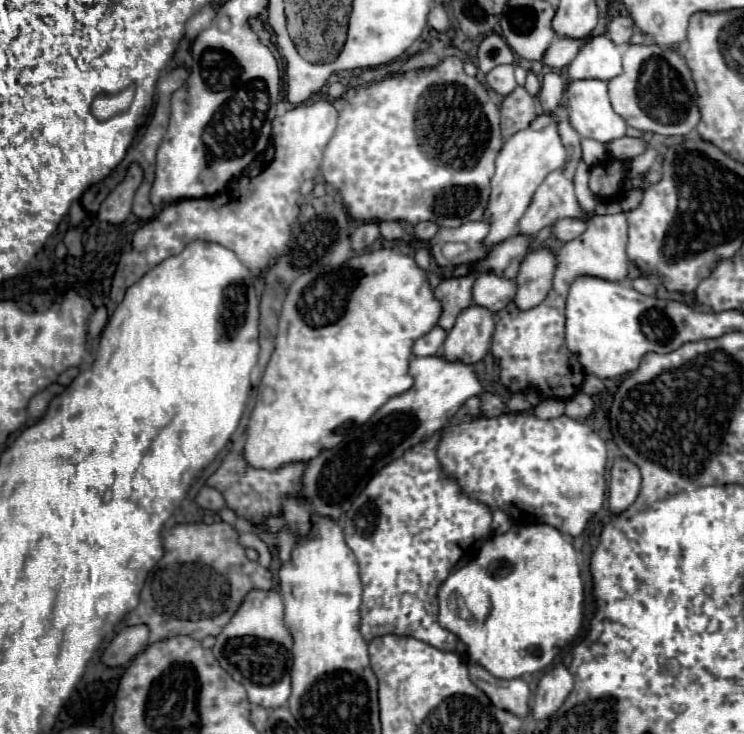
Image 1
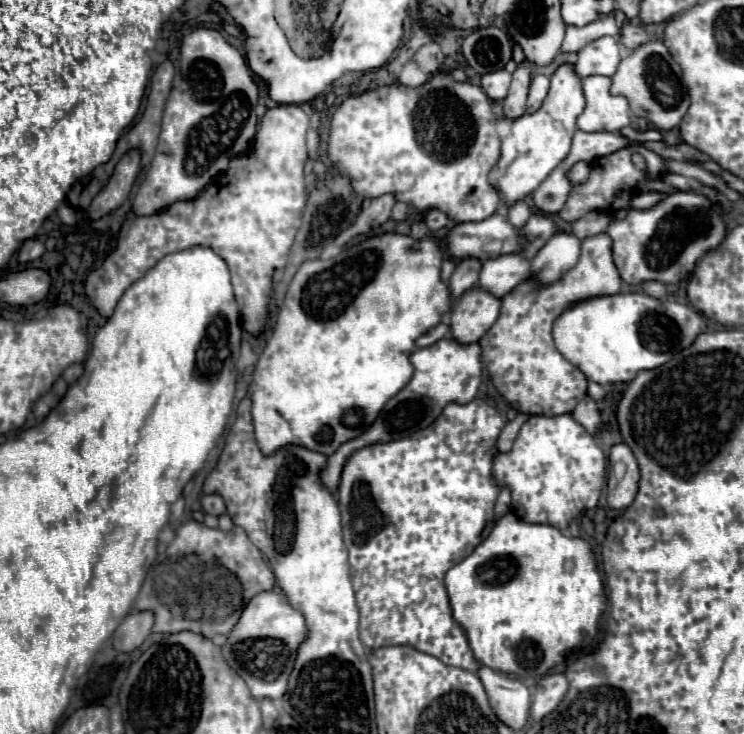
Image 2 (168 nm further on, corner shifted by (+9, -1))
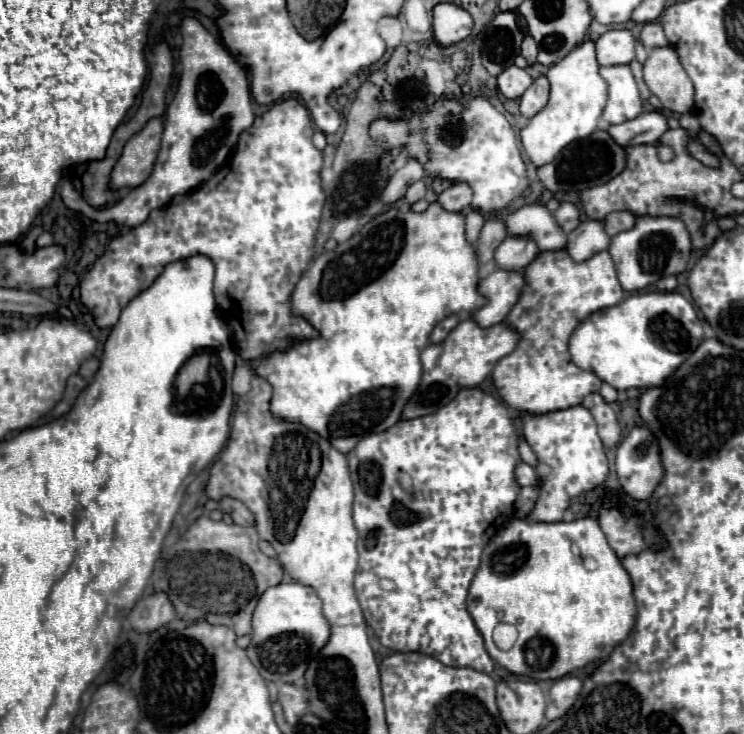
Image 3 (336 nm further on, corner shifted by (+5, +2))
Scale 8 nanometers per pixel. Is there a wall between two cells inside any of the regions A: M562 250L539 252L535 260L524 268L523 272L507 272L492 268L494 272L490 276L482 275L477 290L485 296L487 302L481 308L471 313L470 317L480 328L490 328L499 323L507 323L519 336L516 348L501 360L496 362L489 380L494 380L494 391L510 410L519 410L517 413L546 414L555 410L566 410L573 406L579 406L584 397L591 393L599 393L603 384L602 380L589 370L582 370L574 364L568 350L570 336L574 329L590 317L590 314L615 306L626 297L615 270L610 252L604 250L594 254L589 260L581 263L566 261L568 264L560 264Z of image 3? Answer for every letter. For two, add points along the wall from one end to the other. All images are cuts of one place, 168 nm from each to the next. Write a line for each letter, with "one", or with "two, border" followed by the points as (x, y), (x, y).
A: two, border (522, 272), (524, 283), (518, 298), (504, 318), (505, 322)

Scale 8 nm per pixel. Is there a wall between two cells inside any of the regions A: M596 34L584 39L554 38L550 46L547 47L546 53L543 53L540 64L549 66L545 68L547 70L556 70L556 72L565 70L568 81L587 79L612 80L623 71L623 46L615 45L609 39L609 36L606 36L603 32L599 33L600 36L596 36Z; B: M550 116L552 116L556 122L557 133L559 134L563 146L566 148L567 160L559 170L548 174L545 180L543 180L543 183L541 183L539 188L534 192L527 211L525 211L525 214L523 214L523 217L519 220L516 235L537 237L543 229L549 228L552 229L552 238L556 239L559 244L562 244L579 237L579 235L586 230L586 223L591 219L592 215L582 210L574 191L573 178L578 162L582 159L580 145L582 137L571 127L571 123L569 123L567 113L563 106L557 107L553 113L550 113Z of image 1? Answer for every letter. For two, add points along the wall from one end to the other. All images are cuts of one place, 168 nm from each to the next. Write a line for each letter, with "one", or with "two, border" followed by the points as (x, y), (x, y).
A: two, border (589, 38), (576, 54), (565, 69)
B: two, border (586, 222), (582, 219), (563, 217), (557, 219), (549, 228)

